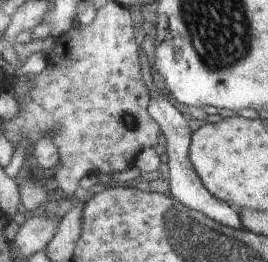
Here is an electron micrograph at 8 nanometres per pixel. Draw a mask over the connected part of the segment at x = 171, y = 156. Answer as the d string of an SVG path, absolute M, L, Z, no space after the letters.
M163 90L159 92L157 97L148 99L149 115L159 124L166 139L168 183L173 197L184 206L203 213L213 221L236 230L243 229L238 209L212 196L197 175L188 154L193 133L188 127L190 118L180 113L176 108Z

